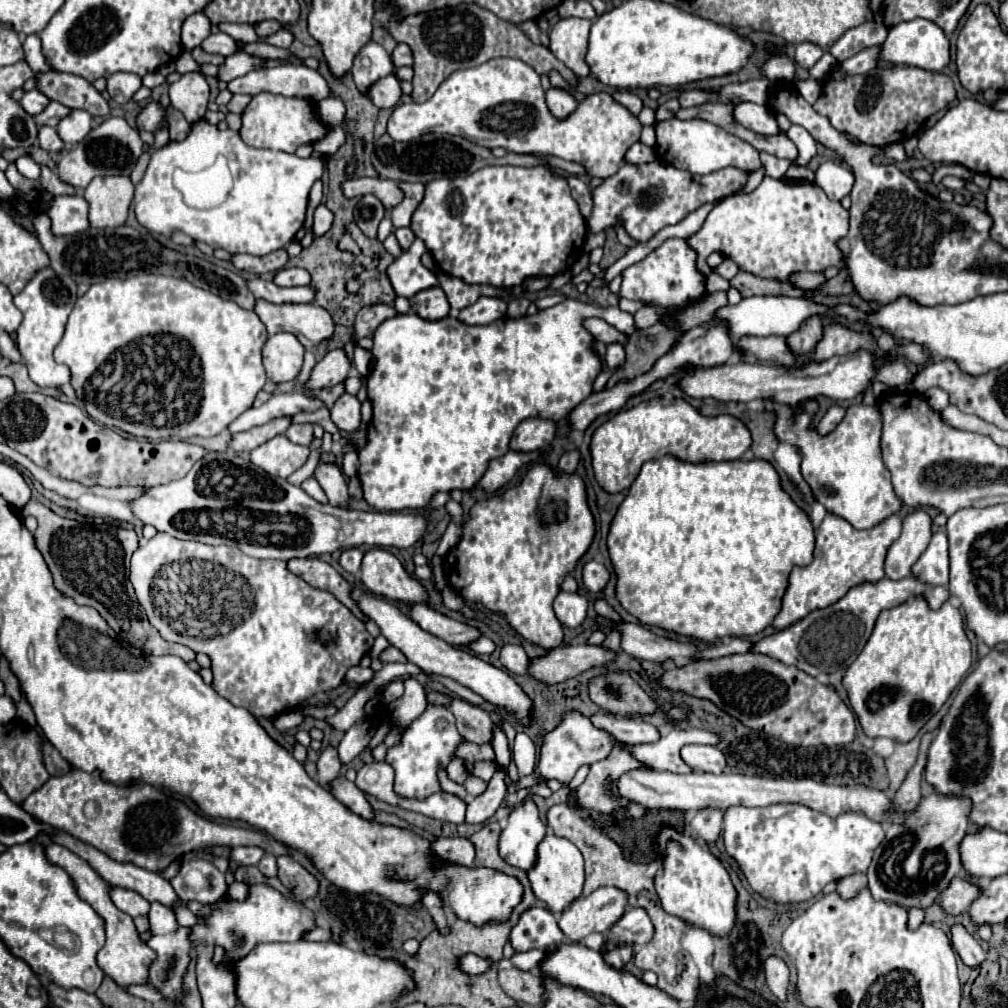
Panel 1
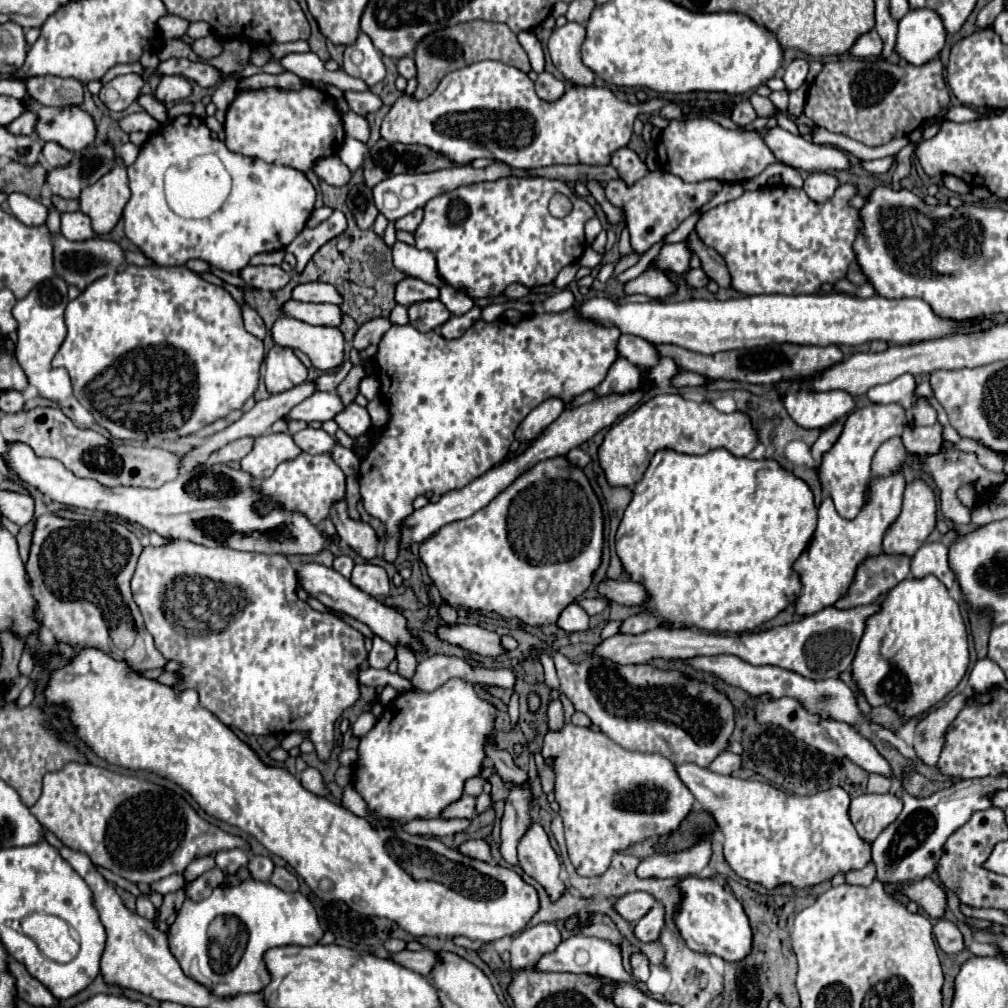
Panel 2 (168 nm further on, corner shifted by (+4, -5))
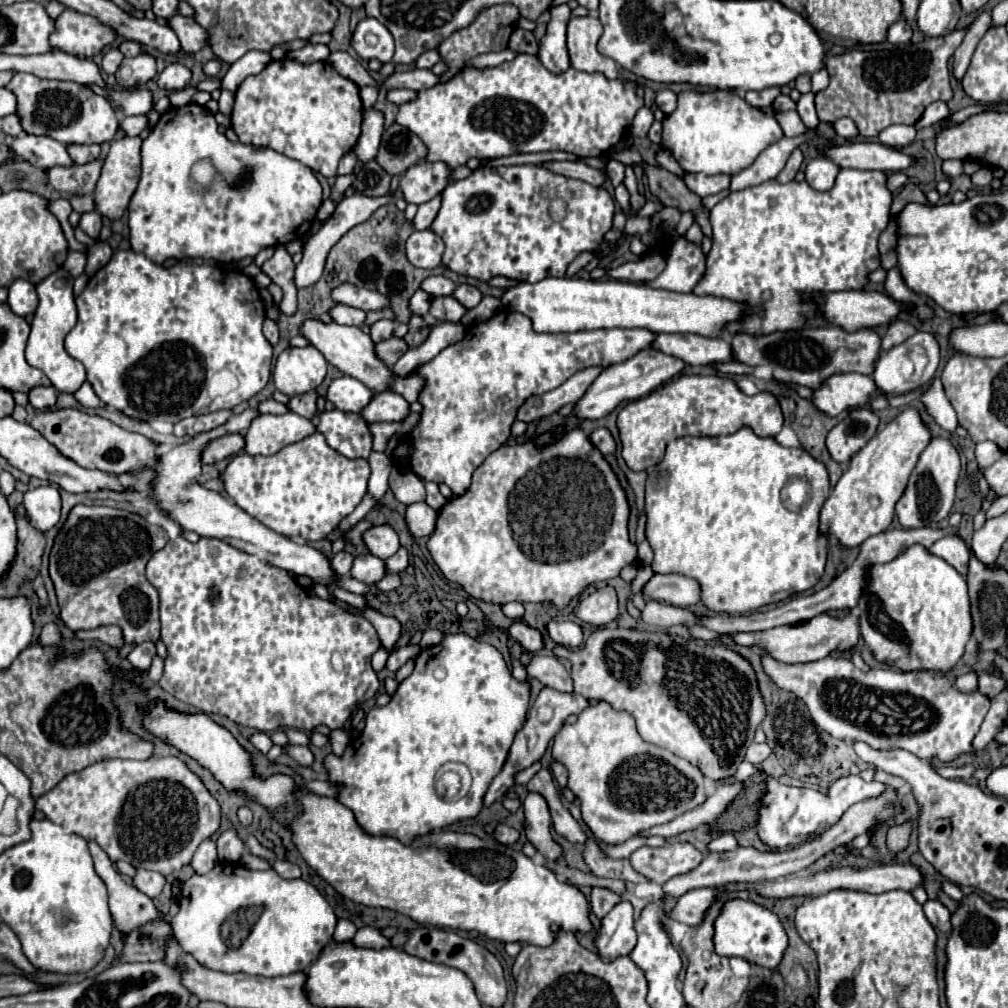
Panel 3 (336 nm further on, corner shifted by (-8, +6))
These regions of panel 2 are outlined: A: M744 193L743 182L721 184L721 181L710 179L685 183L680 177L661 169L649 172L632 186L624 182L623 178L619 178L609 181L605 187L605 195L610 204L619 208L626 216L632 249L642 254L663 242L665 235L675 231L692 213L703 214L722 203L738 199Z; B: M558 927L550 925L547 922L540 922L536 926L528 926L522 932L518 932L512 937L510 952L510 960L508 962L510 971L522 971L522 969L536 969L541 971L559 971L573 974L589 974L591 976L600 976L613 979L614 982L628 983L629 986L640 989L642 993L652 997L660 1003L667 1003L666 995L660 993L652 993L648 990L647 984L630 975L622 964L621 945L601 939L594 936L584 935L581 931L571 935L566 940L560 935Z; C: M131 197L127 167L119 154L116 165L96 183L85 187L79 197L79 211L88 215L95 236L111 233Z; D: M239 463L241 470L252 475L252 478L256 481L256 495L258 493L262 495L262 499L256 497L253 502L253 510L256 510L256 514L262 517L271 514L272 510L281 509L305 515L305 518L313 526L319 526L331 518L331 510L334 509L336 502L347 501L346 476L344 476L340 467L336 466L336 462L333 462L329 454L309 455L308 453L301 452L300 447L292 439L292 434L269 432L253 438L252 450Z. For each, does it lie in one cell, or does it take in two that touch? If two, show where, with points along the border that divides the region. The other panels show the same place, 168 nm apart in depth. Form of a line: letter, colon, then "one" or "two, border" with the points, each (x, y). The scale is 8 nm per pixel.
A: two, border (722, 184), (717, 193), (699, 211)
B: two, border (563, 940), (553, 951), (546, 953), (536, 963), (536, 968)
C: one
D: two, border (301, 452), (294, 458), (284, 460), (270, 475), (256, 481)

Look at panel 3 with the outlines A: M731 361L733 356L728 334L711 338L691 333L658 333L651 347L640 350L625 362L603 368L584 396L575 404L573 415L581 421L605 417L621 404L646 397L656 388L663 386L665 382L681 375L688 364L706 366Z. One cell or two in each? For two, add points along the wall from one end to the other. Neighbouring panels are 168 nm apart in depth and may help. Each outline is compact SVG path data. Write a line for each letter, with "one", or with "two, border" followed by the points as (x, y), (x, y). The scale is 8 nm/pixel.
A: two, border (651, 347), (679, 357), (687, 364)

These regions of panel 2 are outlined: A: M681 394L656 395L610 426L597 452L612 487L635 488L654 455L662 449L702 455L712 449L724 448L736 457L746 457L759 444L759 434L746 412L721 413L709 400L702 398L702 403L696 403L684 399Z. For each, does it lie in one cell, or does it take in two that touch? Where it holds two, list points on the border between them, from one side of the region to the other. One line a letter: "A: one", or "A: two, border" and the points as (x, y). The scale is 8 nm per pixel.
A: one

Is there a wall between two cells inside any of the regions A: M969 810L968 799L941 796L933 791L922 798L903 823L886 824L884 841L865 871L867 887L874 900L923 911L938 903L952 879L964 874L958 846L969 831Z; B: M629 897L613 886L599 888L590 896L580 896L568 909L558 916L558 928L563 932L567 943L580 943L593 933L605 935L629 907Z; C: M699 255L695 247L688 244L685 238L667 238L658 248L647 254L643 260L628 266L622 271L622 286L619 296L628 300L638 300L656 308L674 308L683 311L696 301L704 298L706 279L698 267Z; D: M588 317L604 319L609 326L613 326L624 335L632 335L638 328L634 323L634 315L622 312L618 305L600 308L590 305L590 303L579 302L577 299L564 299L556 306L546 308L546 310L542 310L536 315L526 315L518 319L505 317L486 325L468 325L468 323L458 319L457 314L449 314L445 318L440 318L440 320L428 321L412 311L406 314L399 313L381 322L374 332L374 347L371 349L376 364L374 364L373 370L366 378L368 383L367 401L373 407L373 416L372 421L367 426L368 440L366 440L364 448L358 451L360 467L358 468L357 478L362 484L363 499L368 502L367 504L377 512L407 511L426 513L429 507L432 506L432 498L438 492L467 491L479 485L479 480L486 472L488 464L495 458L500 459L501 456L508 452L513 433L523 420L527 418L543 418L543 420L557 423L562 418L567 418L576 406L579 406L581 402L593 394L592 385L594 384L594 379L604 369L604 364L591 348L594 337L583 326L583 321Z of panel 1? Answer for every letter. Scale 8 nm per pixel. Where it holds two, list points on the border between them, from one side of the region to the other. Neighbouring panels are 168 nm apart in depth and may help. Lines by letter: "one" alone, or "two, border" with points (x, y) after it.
A: one
B: one
C: one
D: one

